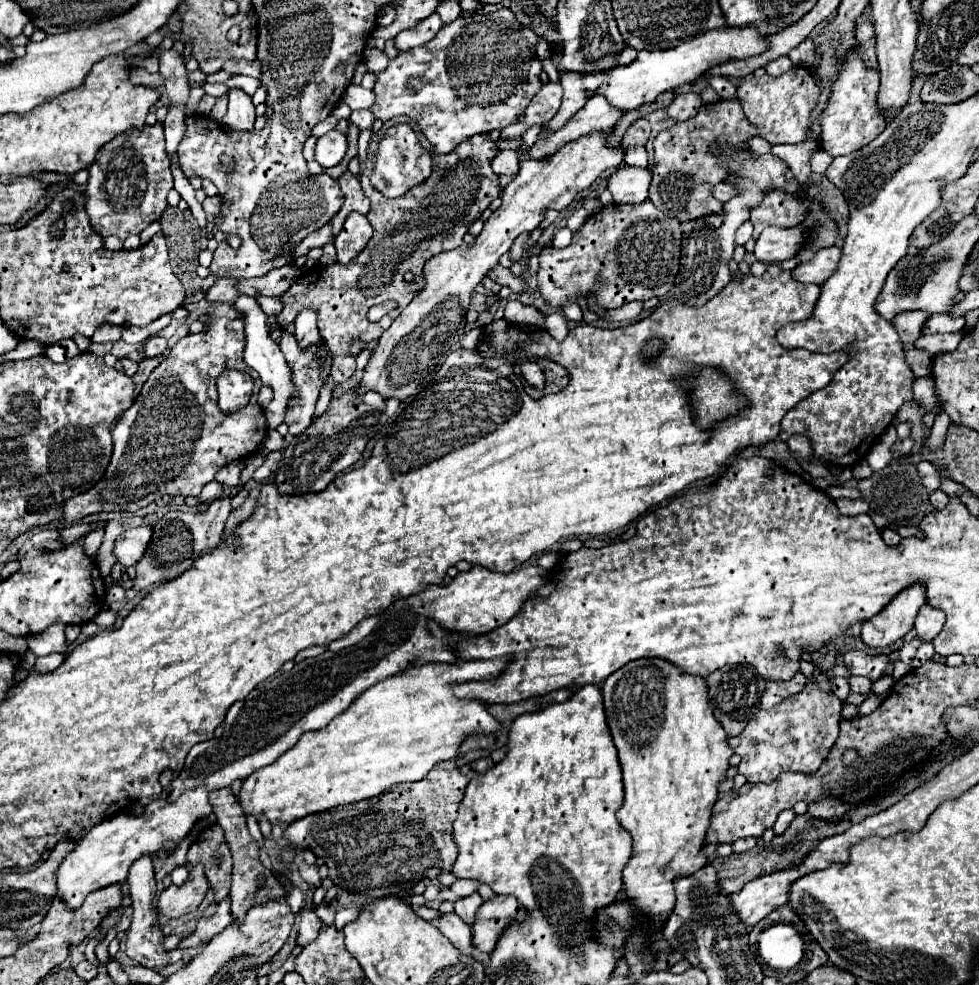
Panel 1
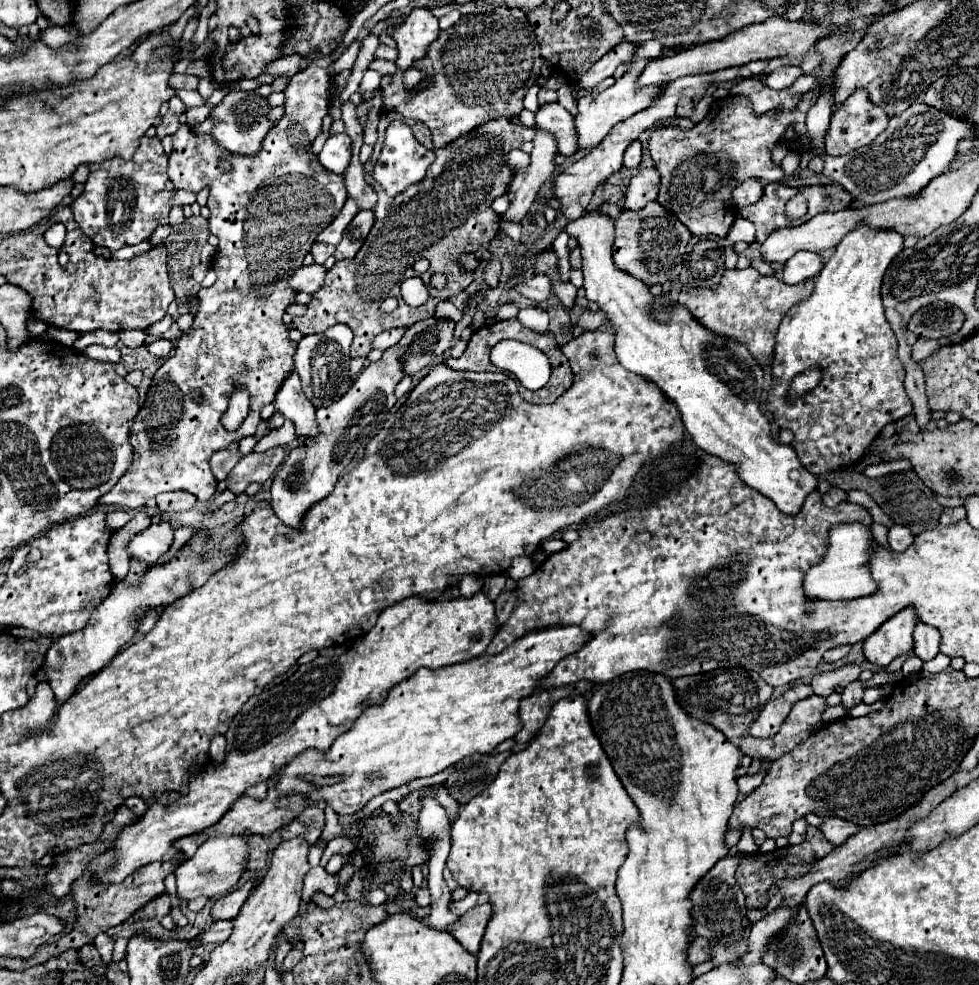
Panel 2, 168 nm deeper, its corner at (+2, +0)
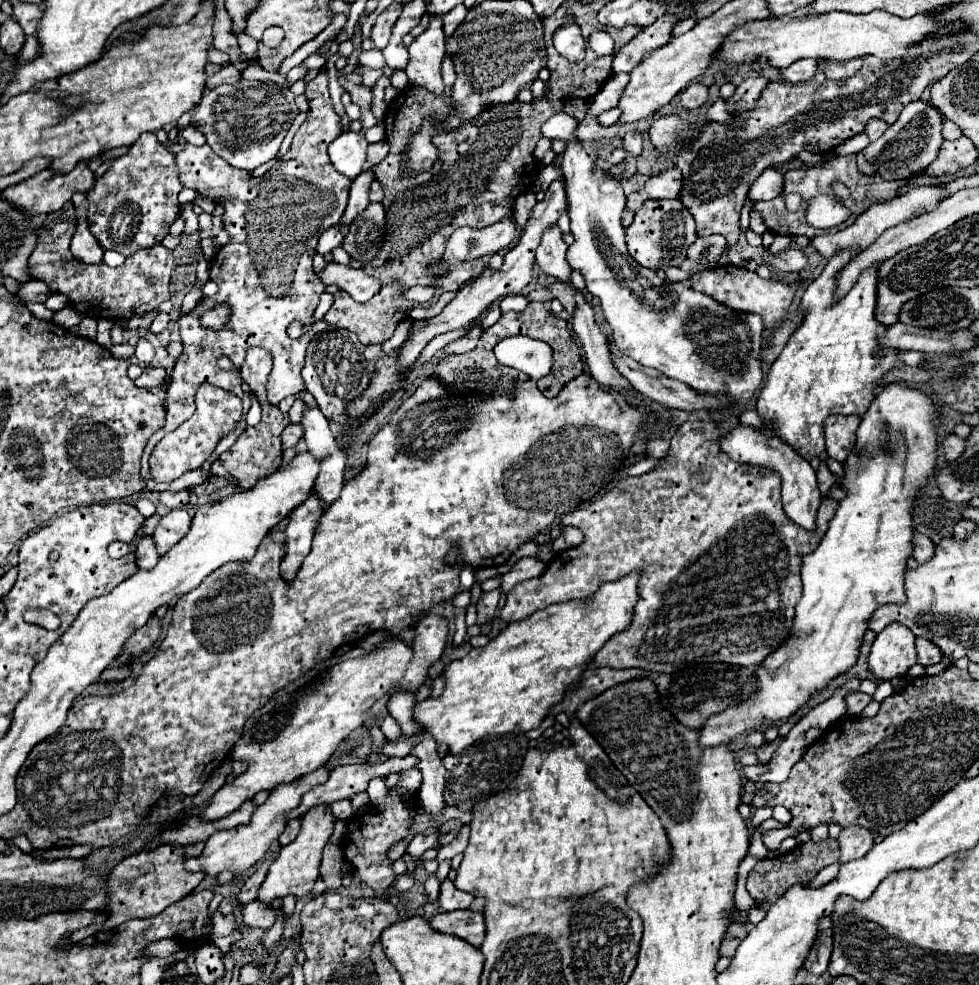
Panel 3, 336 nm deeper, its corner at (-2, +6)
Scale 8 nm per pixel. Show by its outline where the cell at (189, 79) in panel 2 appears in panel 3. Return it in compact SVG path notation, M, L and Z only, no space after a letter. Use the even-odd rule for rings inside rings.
M227 65L223 67L219 73L215 73L213 77L209 77L207 81L207 87L215 87L215 85L221 85L221 83L237 83L241 79L241 71L235 67L235 65Z

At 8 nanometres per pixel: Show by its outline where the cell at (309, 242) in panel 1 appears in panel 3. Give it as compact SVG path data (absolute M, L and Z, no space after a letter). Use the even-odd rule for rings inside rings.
M367 169L367 171L363 171L363 173L351 183L349 203L347 203L347 209L345 209L343 219L341 219L343 225L349 225L349 223L369 205L369 189L371 189L373 179L375 179L373 171Z

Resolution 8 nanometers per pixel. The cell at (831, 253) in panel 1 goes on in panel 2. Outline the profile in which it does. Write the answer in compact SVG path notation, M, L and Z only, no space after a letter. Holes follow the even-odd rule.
M795 253L793 259L785 263L783 281L787 285L797 285L805 279L817 277L821 267L823 267L823 259L819 253Z

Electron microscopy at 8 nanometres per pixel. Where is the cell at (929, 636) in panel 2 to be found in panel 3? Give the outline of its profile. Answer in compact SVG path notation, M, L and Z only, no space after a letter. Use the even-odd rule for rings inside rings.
M915 639L915 647L917 647L917 657L919 657L919 663L923 667L927 665L935 665L943 659L943 655L939 653L939 649L935 649L935 645L931 645L927 639Z

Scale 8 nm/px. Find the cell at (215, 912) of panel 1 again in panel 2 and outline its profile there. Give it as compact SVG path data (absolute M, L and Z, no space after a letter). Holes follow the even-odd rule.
M247 881L241 887L227 893L225 897L219 897L211 907L211 917L215 921L219 921L219 919L229 919L229 921L235 919L239 915L239 911L241 911L241 905L249 897L249 891L253 889L253 885L255 885L255 881Z

